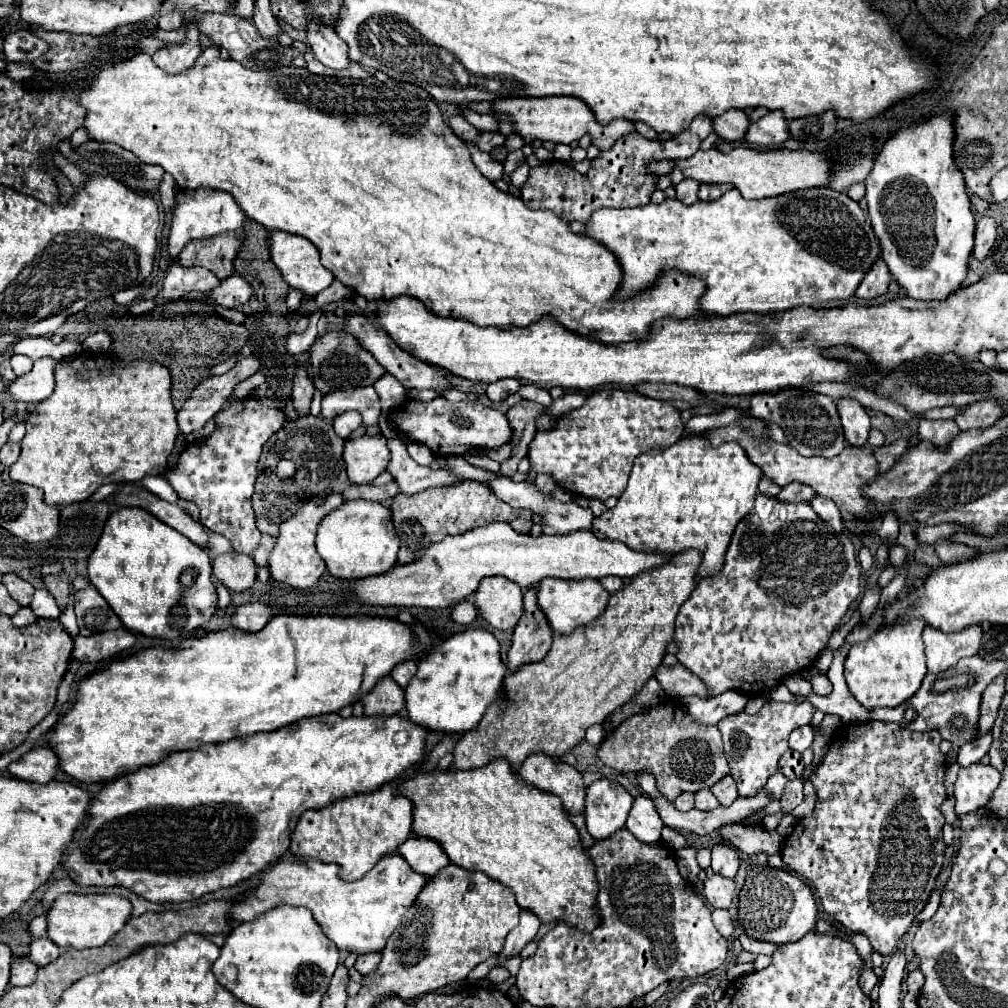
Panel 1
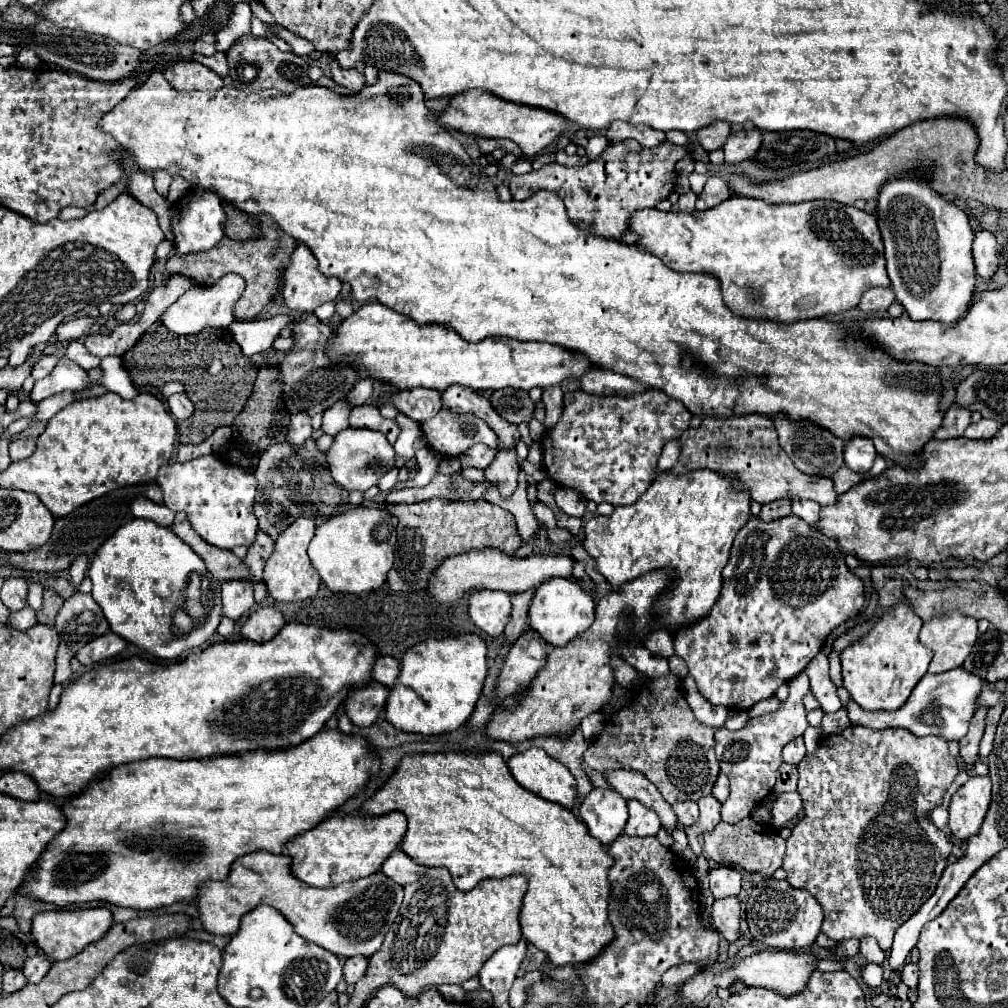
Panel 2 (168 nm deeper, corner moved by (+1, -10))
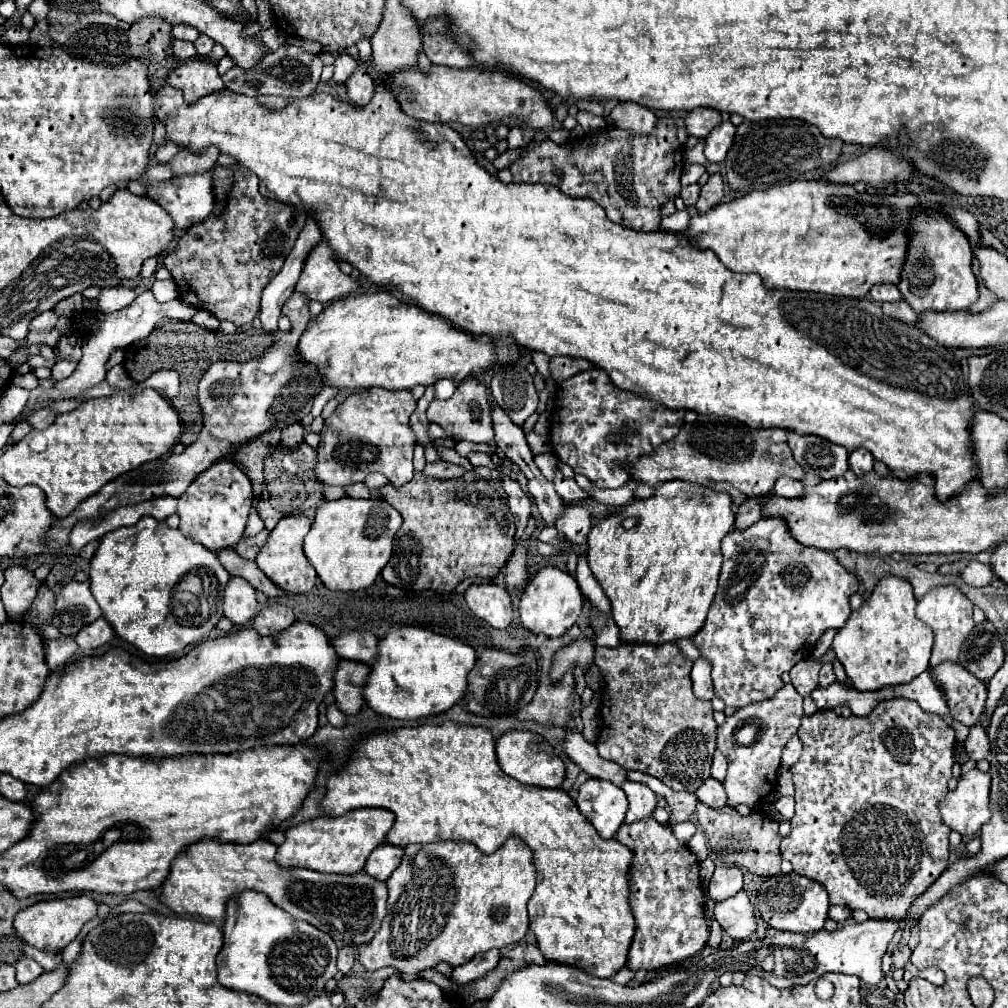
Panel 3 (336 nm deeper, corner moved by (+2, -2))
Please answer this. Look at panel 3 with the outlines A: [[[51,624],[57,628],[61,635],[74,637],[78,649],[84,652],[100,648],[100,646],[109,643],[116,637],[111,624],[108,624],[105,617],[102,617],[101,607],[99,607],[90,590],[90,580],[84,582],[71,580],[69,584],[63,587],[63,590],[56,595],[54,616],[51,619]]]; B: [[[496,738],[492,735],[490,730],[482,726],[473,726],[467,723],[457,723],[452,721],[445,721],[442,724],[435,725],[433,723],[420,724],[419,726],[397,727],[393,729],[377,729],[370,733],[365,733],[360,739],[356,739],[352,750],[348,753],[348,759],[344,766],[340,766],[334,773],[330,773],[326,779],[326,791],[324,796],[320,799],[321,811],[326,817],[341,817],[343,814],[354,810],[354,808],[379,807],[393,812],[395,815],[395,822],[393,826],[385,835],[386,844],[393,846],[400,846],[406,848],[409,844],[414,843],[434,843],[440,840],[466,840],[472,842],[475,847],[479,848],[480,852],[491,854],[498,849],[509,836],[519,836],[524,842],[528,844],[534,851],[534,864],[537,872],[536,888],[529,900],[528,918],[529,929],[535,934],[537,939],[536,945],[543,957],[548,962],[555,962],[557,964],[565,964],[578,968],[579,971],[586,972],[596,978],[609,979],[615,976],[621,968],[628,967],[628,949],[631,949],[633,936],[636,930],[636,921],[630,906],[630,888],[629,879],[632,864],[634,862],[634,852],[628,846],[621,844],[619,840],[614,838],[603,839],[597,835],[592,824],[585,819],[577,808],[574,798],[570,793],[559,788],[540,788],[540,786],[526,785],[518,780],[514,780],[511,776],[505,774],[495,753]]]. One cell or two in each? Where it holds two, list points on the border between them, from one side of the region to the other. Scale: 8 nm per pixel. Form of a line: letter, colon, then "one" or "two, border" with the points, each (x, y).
A: two, border (101, 617), (87, 624), (74, 637)
B: one

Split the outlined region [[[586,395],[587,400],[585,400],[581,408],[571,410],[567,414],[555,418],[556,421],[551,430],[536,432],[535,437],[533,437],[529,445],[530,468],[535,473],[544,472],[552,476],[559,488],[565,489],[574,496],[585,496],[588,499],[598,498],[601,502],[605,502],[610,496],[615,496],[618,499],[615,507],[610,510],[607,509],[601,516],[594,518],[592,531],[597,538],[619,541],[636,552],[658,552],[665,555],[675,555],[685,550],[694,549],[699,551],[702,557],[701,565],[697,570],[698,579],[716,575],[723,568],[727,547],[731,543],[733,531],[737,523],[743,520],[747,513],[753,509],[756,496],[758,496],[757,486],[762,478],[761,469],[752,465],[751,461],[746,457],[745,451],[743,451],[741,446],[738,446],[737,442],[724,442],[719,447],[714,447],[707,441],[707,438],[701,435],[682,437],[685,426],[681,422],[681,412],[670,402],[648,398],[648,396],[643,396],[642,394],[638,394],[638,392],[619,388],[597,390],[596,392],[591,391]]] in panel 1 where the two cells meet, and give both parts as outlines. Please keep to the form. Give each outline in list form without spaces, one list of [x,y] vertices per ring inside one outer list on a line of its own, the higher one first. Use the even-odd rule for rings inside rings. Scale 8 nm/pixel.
[[[619,388],[597,390],[587,393],[587,400],[581,406],[555,418],[554,427],[547,432],[536,432],[529,445],[530,468],[535,473],[545,473],[552,476],[561,489],[574,496],[598,498],[605,502],[610,496],[620,498],[628,484],[634,460],[650,450],[660,450],[673,446],[682,438],[685,426],[681,422],[681,412],[670,402],[648,398]]]
[[[701,435],[682,437],[673,446],[650,450],[634,460],[625,492],[615,507],[594,518],[592,531],[599,539],[619,541],[636,552],[675,555],[689,549],[697,550],[702,557],[698,579],[712,577],[723,568],[737,523],[753,509],[761,478],[761,469],[752,465],[737,442],[724,442],[714,447]]]

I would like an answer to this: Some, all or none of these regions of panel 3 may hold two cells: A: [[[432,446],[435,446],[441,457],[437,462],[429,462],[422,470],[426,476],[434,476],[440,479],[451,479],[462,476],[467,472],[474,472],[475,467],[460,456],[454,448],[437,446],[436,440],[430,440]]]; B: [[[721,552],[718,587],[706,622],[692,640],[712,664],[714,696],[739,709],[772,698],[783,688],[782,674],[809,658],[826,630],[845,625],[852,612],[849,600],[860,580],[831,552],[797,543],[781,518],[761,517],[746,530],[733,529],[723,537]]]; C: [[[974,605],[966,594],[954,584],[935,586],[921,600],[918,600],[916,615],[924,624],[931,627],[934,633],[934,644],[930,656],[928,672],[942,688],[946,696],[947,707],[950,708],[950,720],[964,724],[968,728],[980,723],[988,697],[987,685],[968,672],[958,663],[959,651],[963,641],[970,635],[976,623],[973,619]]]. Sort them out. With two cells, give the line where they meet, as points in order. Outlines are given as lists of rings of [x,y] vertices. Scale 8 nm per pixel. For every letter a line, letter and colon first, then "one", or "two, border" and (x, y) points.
A: two, border (440, 459), (460, 465), (465, 472)
B: one
C: two, border (957, 662), (946, 661), (930, 665)

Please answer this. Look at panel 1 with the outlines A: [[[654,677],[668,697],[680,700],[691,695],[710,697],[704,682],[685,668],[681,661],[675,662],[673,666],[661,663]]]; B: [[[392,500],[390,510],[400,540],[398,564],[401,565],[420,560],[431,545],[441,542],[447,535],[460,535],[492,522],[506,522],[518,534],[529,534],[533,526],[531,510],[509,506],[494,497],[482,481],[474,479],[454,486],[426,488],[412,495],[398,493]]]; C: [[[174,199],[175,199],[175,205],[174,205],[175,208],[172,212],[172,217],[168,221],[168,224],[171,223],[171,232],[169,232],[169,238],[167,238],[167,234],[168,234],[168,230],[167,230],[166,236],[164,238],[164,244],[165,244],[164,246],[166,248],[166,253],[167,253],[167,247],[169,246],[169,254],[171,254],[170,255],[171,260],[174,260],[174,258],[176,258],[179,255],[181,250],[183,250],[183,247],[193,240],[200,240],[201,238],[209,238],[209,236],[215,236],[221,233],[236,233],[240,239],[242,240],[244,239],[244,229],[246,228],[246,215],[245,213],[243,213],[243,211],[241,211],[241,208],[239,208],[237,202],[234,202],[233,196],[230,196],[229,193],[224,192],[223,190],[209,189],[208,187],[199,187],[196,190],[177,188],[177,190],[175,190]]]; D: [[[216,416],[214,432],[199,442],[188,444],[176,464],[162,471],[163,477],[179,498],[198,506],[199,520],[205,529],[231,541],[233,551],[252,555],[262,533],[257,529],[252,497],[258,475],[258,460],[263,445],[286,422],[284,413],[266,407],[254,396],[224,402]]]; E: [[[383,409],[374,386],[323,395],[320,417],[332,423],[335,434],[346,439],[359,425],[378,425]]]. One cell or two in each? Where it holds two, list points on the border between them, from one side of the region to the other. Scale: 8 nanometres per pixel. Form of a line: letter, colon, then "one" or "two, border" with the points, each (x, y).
A: one
B: one
C: one
D: one
E: two, border (332, 423), (341, 413), (355, 410), (361, 416), (361, 424)

